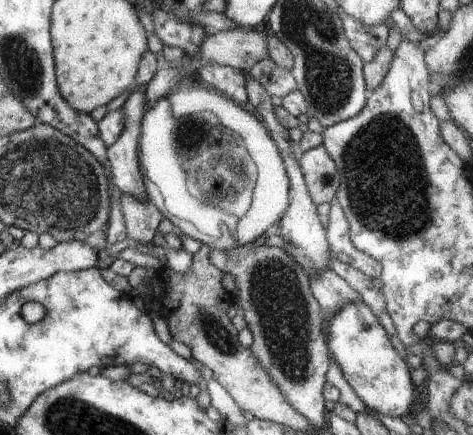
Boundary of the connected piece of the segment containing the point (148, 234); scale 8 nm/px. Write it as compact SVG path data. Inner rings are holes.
M122 193L120 200L131 245L138 242L146 245L152 243L164 215L150 199L141 201L138 197Z

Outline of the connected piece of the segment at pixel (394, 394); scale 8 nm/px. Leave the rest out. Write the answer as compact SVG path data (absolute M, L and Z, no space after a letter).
M362 299L342 305L329 322L323 324L323 336L324 333L331 358L368 409L393 417L410 412L419 394L410 377L412 368L404 362L403 354L392 347L378 316Z

